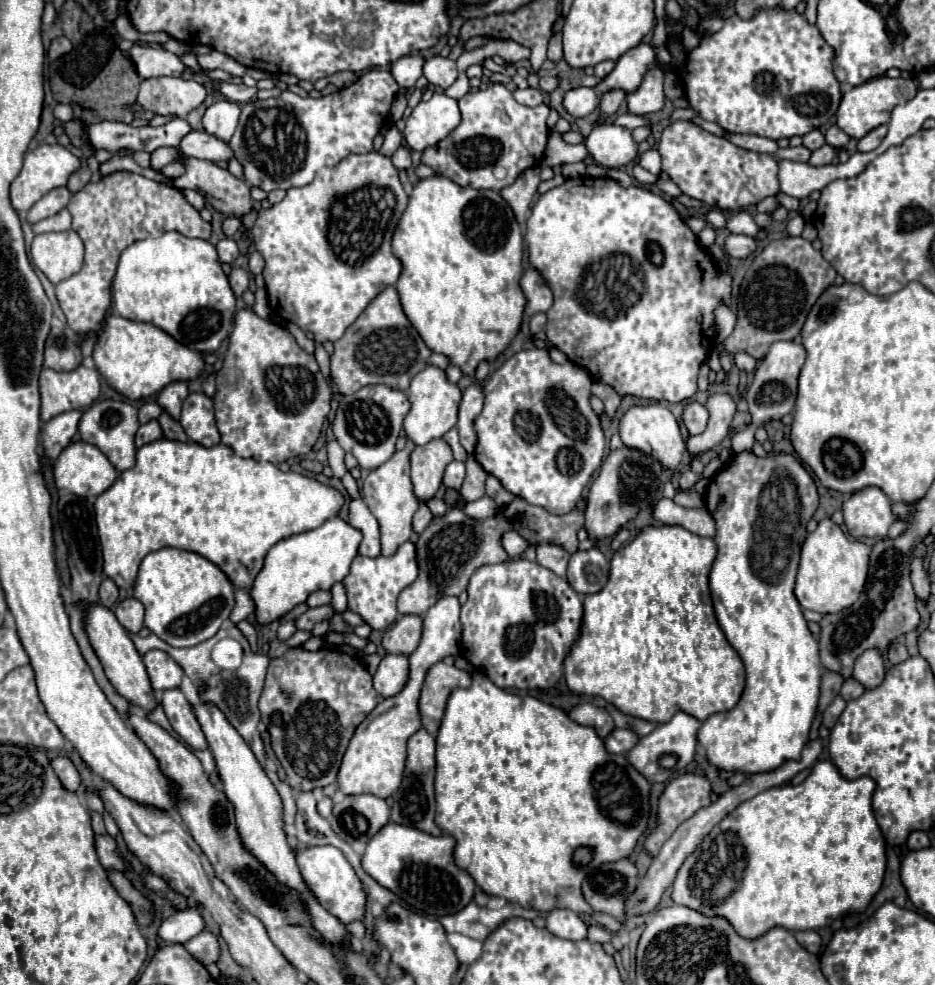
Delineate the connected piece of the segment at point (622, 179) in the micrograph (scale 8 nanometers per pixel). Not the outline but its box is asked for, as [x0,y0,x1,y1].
[606,169,632,187]

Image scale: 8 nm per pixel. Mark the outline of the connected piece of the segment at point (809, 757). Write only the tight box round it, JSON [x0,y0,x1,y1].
[626,739,822,917]

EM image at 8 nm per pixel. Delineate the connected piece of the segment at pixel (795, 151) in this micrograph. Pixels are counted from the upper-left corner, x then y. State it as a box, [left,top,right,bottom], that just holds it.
[776,145,812,161]

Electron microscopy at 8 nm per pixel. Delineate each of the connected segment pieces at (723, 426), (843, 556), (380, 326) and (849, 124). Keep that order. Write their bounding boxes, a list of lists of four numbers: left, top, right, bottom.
[[686,395,736,457],[794,519,870,613],[330,287,432,395],[836,77,918,139]]

